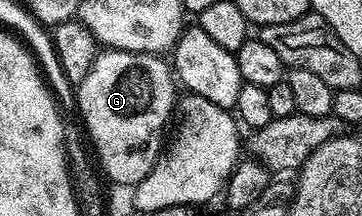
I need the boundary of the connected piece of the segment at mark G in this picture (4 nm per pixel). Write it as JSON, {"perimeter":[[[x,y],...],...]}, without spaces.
{"perimeter":[[[100,50],[97,61],[93,61],[93,69],[89,69],[89,77],[77,84],[77,99],[82,104],[84,120],[87,121],[88,134],[94,150],[98,154],[99,164],[113,183],[134,187],[140,183],[153,169],[159,160],[161,148],[165,143],[163,130],[173,119],[177,107],[177,79],[173,67],[166,58],[159,55],[146,55],[140,51]]]}

